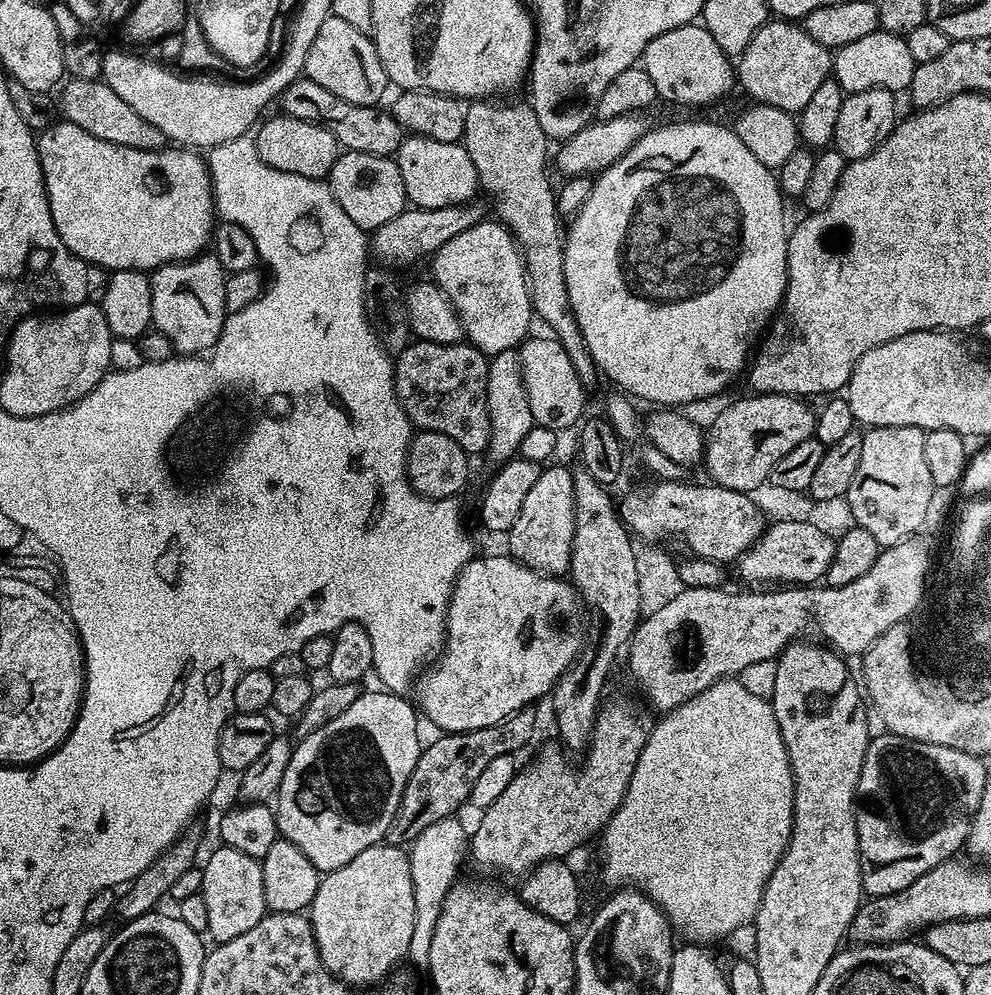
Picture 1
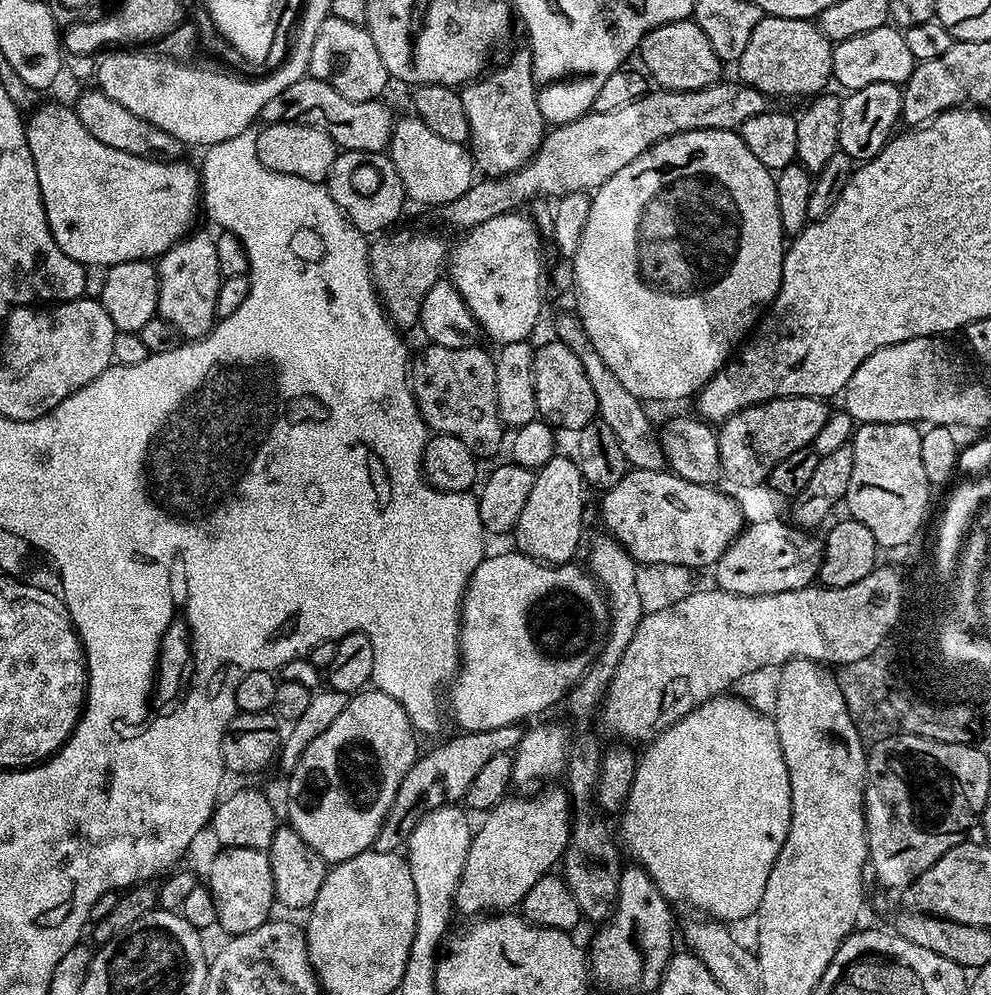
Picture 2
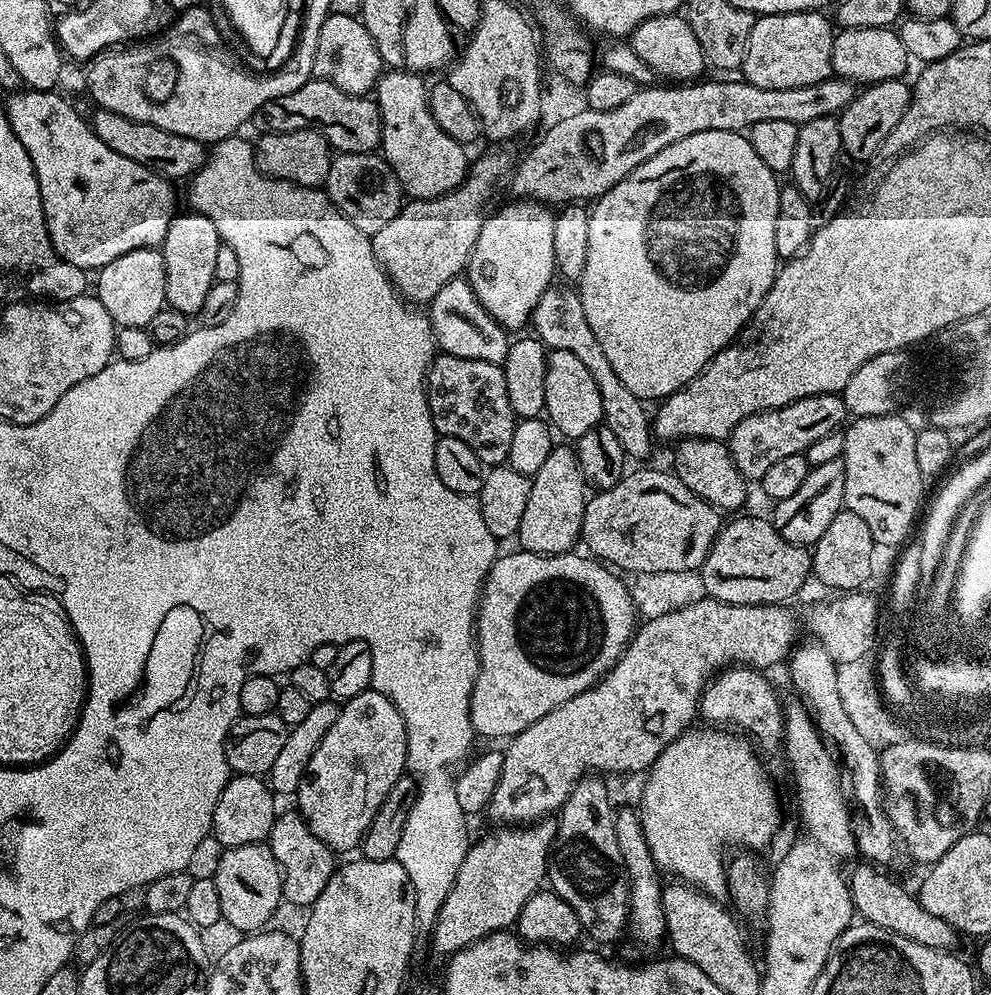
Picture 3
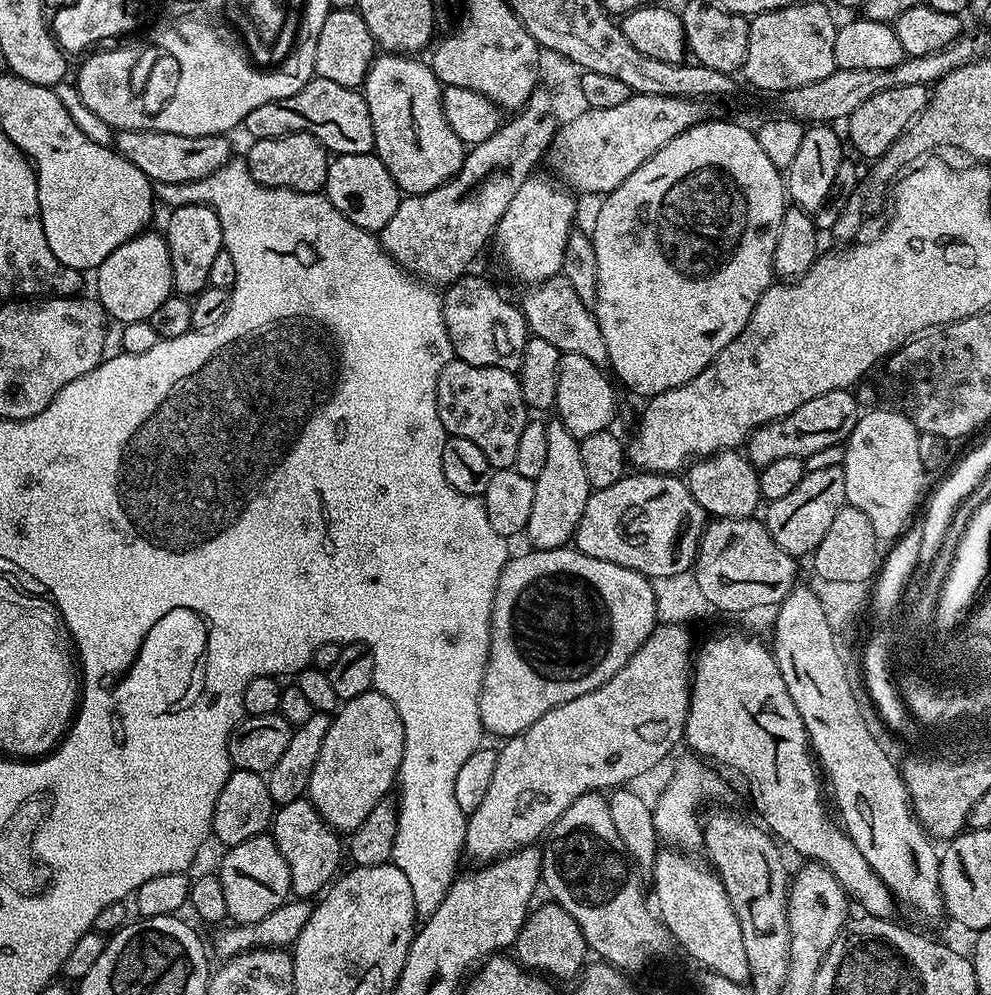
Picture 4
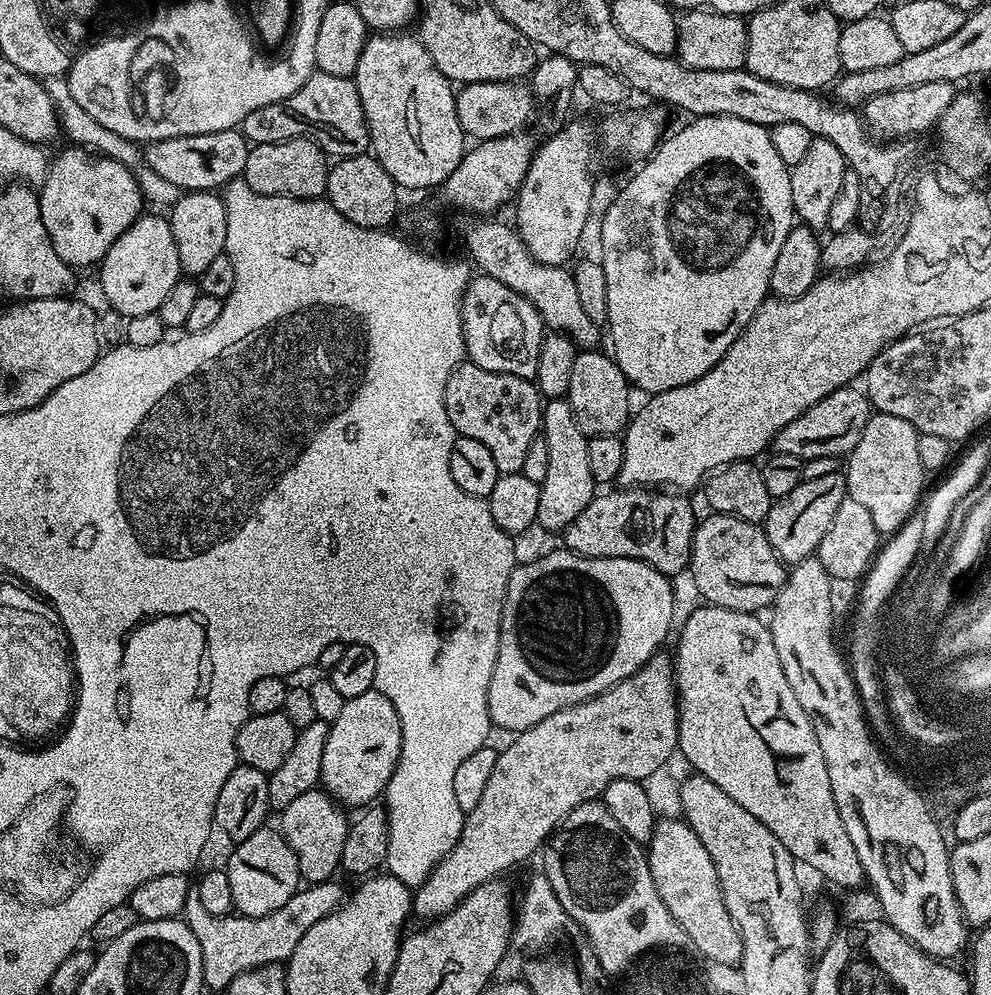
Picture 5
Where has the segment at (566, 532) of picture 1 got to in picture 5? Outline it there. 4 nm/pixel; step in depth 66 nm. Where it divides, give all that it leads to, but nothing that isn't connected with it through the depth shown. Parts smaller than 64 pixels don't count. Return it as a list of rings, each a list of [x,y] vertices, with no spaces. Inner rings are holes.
[[[552,398],[542,408],[542,437],[546,442],[549,466],[540,485],[536,524],[548,532],[563,533],[567,524],[574,522],[582,510],[597,495],[598,485],[590,474],[590,461],[586,454],[589,437],[582,434],[574,418],[574,410],[567,399]]]

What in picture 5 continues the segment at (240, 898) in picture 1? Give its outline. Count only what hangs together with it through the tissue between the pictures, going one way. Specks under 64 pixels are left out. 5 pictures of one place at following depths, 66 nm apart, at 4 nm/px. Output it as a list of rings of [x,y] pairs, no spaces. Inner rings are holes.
[[[275,827],[258,829],[250,838],[235,845],[226,869],[230,878],[230,890],[234,893],[234,906],[241,916],[265,916],[274,914],[301,887],[302,877],[298,870],[298,858]]]

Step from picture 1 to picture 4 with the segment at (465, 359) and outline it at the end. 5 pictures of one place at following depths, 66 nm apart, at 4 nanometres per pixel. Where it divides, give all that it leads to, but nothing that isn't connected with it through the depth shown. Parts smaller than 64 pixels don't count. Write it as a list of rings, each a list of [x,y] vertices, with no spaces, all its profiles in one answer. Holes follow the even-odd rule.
[[[454,358],[442,374],[438,374],[436,405],[438,418],[448,436],[461,436],[474,442],[494,470],[513,467],[522,430],[530,421],[520,377],[513,369],[470,366],[470,362]]]

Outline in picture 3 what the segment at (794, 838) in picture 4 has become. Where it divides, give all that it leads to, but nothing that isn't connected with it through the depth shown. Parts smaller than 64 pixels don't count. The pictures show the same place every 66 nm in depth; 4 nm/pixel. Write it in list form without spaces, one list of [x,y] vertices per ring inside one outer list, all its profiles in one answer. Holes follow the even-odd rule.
[[[747,666],[723,669],[705,688],[703,696],[700,697],[698,712],[701,717],[708,719],[705,721],[709,725],[731,725],[733,729],[747,734],[758,742],[761,753],[779,753],[784,739],[784,704],[779,694],[772,689],[771,682],[764,676],[767,675],[763,671]],[[860,862],[853,872],[851,869],[848,889],[852,895],[855,915],[861,921],[882,926],[882,930],[890,930],[894,934],[902,934],[902,938],[910,938],[912,942],[922,942],[922,946],[934,946],[936,950],[952,950],[957,947],[956,929],[942,918],[930,914],[930,910],[923,908],[913,893],[911,896],[898,881],[891,880],[875,863]]]

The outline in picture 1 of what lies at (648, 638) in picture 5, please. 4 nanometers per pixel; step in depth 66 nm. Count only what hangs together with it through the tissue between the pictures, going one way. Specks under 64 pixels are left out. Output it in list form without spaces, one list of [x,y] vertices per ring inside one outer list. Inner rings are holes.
[[[477,555],[469,564],[460,571],[456,579],[456,585],[452,591],[452,597],[448,603],[448,622],[446,625],[446,639],[444,647],[434,663],[420,673],[415,685],[414,696],[418,701],[421,713],[428,715],[428,720],[434,727],[440,728],[441,733],[469,732],[470,730],[482,730],[486,726],[494,726],[506,718],[510,718],[520,709],[535,705],[535,700],[540,700],[551,693],[561,674],[568,671],[577,663],[576,655],[584,644],[584,612],[585,605],[580,599],[580,593],[576,591],[575,584],[564,578],[546,576],[543,572],[535,572],[533,568],[527,568],[511,555],[504,556],[480,556]]]

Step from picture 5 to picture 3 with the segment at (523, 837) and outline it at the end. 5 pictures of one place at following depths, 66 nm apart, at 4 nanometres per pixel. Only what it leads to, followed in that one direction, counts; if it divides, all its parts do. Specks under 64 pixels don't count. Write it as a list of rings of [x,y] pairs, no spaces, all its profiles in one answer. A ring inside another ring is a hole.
[[[701,598],[692,604],[674,609],[670,613],[662,614],[652,619],[645,619],[637,627],[632,640],[628,643],[628,649],[620,655],[619,662],[604,675],[602,680],[592,688],[587,688],[582,694],[570,698],[570,702],[562,702],[562,706],[550,710],[550,714],[538,718],[538,722],[526,726],[526,730],[522,730],[517,736],[511,737],[509,744],[512,745],[509,748],[505,747],[503,749],[502,778],[498,778],[498,790],[494,790],[494,798],[489,802],[486,809],[487,815],[490,814],[494,819],[500,820],[496,822],[504,826],[523,826],[547,817],[549,814],[555,813],[560,809],[566,802],[566,798],[573,786],[583,776],[589,775],[589,773],[627,774],[644,772],[651,769],[652,763],[658,758],[658,754],[662,754],[662,750],[666,750],[666,746],[670,742],[677,740],[683,732],[693,727],[695,720],[692,719],[697,719],[700,697],[703,696],[705,688],[708,687],[710,681],[717,673],[733,666],[747,666],[757,670],[769,670],[768,668],[774,667],[779,660],[787,661],[790,653],[797,647],[797,644],[796,616],[784,604],[731,604],[730,602],[722,602],[721,600]]]

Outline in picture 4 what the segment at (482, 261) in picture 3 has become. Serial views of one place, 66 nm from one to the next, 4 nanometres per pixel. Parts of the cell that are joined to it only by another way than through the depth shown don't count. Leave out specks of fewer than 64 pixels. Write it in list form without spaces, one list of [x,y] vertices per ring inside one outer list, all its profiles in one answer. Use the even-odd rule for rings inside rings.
[[[539,174],[528,177],[510,206],[506,206],[506,214],[502,214],[494,233],[494,244],[500,247],[505,266],[528,286],[561,275],[567,238],[576,224],[577,197],[555,179],[547,179],[543,180]]]

